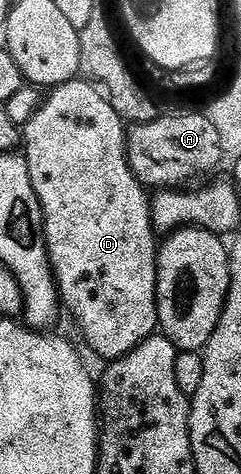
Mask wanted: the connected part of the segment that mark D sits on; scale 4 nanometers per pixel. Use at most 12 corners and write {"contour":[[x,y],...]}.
{"contour":[[93,83],[21,131],[60,304],[125,357],[159,326],[156,228]]}

